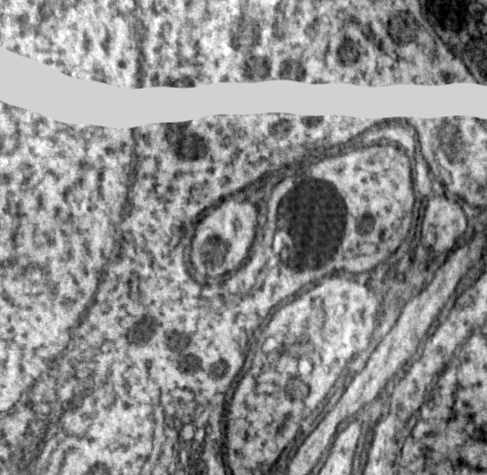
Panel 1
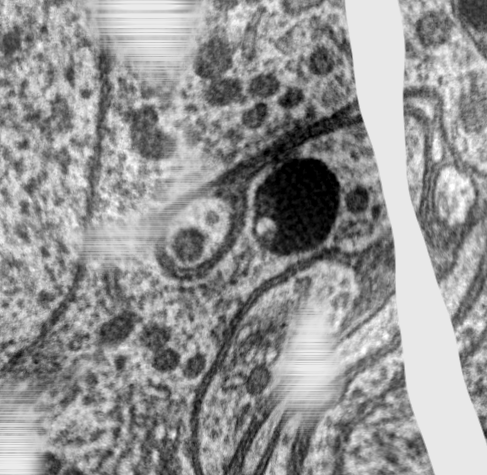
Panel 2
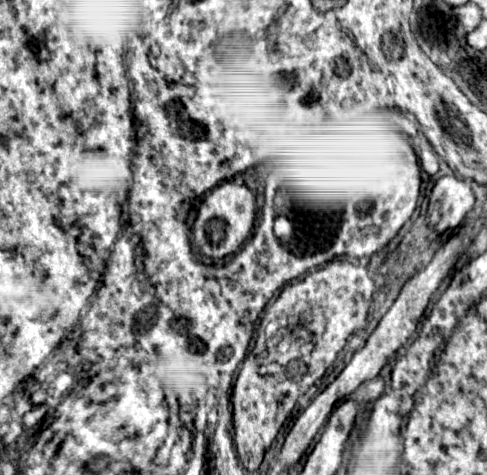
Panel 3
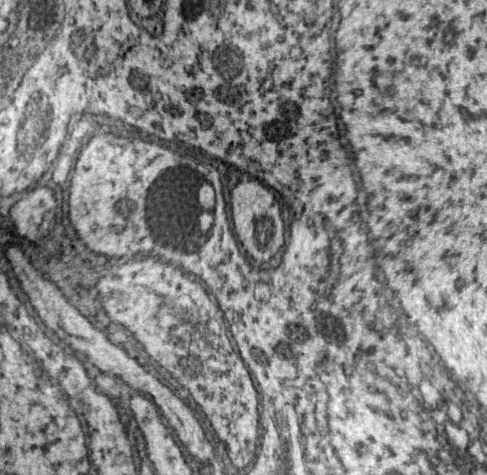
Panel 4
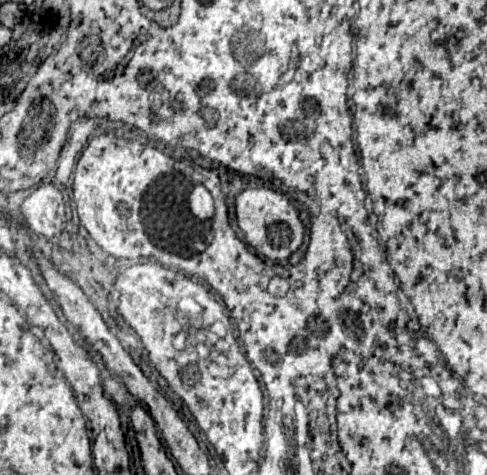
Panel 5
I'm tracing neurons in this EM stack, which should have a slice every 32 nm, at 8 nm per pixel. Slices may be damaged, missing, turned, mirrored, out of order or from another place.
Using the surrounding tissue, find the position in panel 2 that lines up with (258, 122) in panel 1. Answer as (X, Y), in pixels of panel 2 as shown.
(232, 113)

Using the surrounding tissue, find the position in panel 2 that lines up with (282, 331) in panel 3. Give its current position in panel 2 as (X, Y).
(251, 338)

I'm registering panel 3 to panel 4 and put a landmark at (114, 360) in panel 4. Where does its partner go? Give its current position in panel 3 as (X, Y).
(363, 365)

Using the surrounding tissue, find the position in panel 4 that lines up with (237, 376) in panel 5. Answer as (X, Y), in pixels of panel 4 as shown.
(234, 371)

